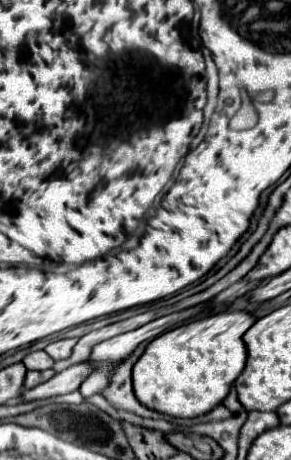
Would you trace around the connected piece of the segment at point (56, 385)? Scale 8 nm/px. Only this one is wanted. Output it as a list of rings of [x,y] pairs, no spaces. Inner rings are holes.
[[[90,362],[74,364],[74,366],[58,372],[48,382],[44,382],[44,384],[32,388],[32,390],[24,390],[22,400],[38,400],[38,398],[50,398],[50,396],[74,392],[84,382],[84,378],[88,378],[92,372],[94,372],[94,366]]]

